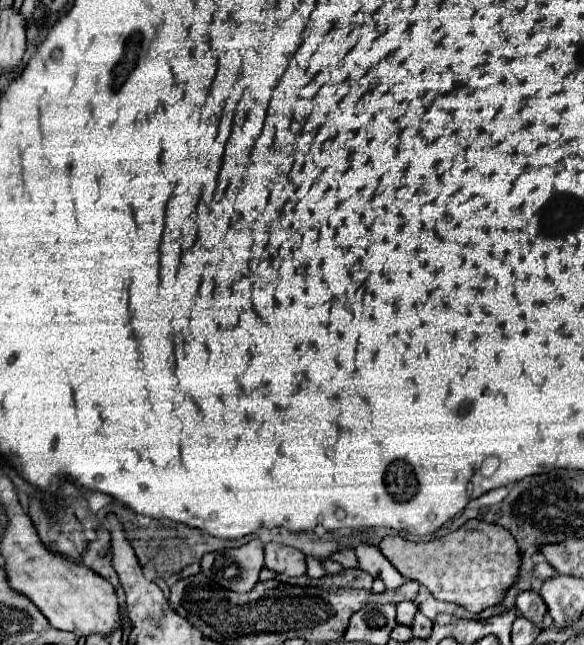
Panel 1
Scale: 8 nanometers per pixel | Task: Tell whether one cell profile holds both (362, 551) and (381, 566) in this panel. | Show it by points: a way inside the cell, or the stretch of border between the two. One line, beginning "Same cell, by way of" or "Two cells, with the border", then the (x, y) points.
Same cell, by way of (372, 556)

